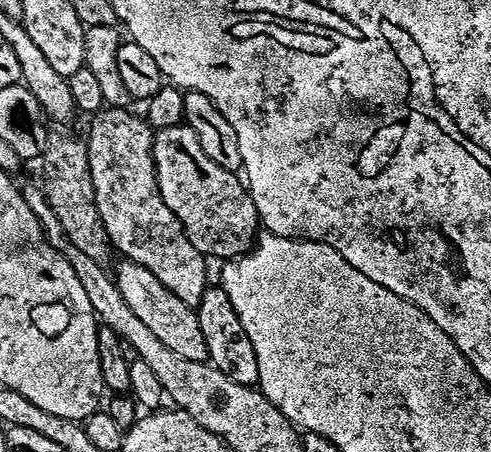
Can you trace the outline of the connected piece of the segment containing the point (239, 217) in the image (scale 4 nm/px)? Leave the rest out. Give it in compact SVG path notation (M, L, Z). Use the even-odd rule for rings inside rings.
M169 82L163 83L162 88L156 90L156 94L152 94L152 98L148 98L141 105L140 115L151 129L157 130L154 132L152 158L154 159L160 198L164 202L164 206L168 206L168 210L172 210L172 214L176 214L188 242L192 242L192 246L196 246L196 250L200 250L203 256L207 258L219 256L219 261L222 262L247 251L260 232L258 211L245 183L235 173L224 170L224 166L216 166L216 162L212 162L212 158L208 158L208 154L204 154L204 149L200 146L196 134L192 134L190 127L183 122L186 118L183 89L176 88Z

